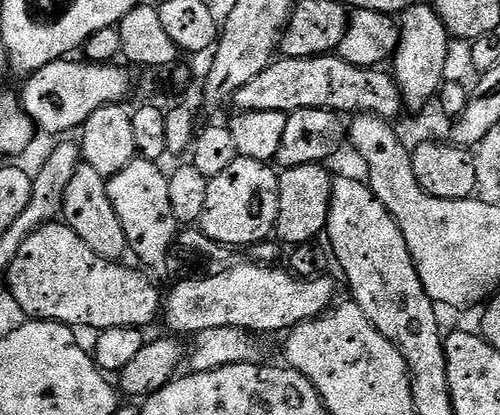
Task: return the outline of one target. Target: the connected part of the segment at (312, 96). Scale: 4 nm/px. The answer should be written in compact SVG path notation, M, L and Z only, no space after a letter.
M338 55L326 57L283 57L271 62L257 79L245 83L234 95L234 108L240 113L249 111L281 111L282 113L296 113L302 109L328 109L331 113L340 115L366 115L379 117L382 121L394 122L399 112L404 112L403 97L399 93L399 85L390 72L382 73L382 68L362 69L353 63L345 63Z

